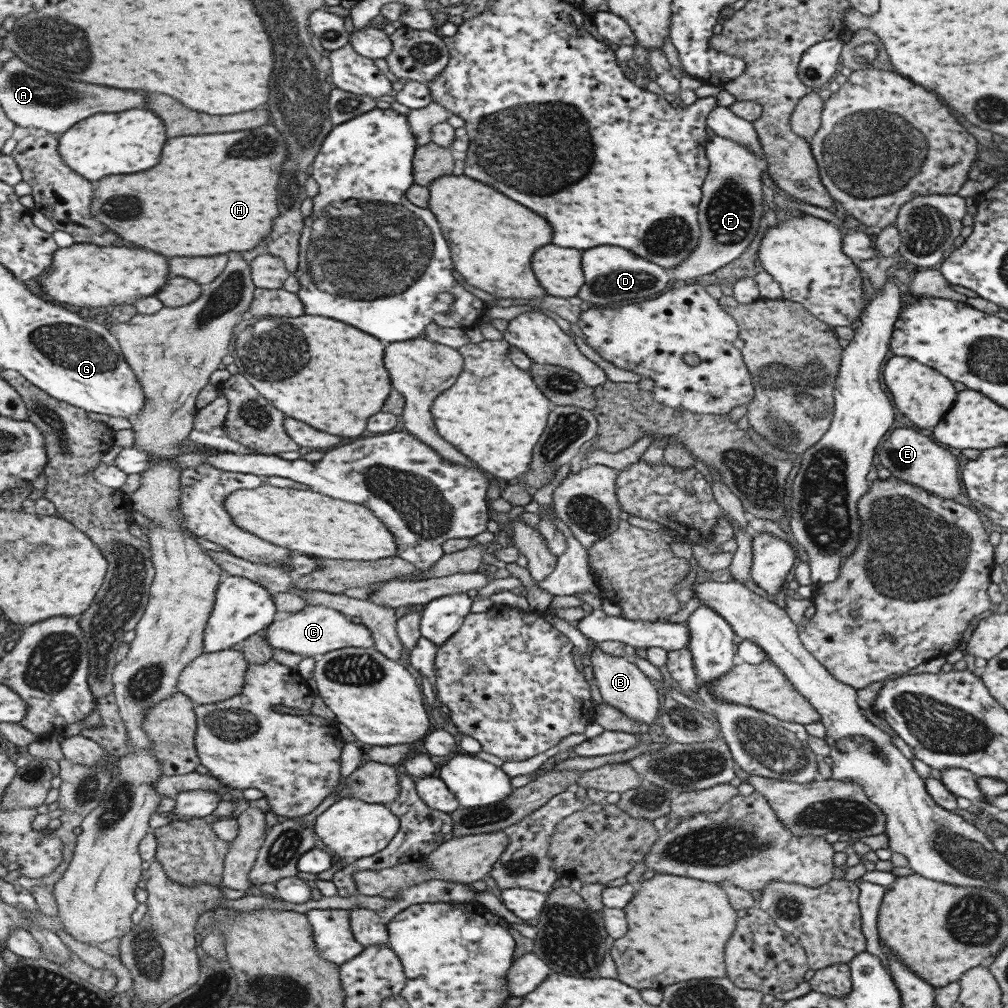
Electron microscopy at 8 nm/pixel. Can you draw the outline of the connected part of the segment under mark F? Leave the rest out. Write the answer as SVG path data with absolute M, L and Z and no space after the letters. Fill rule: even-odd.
M715 135L705 145L708 171L701 186L701 198L697 206L697 224L700 230L697 244L685 262L673 268L675 280L689 280L713 272L729 264L741 255L757 232L763 211L761 210L761 169L757 167L759 156L746 146Z

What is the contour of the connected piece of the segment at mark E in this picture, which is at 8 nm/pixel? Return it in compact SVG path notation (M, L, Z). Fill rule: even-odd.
M900 427L887 433L875 450L875 456L891 477L918 486L942 499L953 499L959 492L957 459L947 449L939 448L929 438L915 432L915 428Z

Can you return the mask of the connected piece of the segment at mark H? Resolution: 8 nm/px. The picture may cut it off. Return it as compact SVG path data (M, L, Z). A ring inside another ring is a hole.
M270 122L255 130L169 138L161 148L157 166L141 174L119 174L94 181L88 209L97 222L108 226L119 238L163 256L243 253L270 233L271 220L278 213L275 190L283 156L284 140Z

